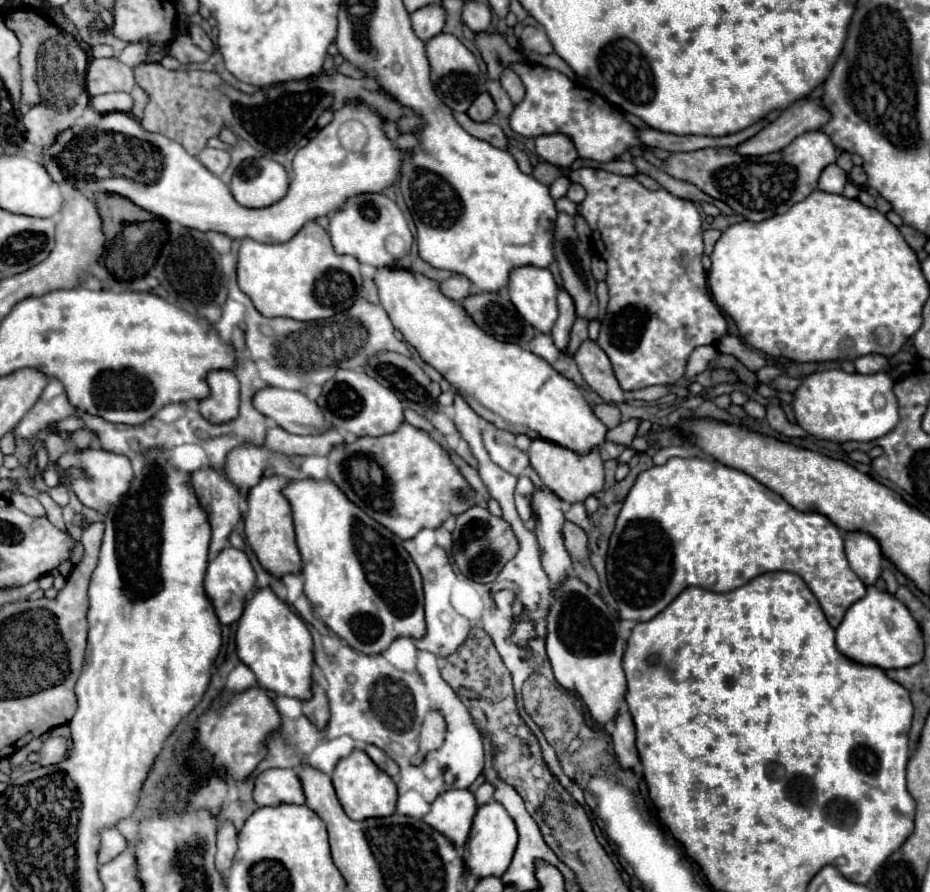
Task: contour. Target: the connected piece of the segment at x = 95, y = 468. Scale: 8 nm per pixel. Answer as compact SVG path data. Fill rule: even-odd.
M85 449L83 453L65 453L59 461L57 461L63 469L69 467L81 467L85 469L85 477L83 479L73 479L71 481L71 489L75 491L75 495L79 497L79 501L85 507L91 507L99 513L105 513L113 503L117 503L131 487L133 481L133 469L131 469L131 461L123 455L105 451L105 449Z

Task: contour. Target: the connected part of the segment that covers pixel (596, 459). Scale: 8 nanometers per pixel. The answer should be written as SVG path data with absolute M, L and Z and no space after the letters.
M535 439L527 453L531 459L531 467L539 473L547 489L551 489L565 503L583 503L589 495L595 495L603 489L603 461L599 451L601 447L595 447L589 455L577 455L551 441Z

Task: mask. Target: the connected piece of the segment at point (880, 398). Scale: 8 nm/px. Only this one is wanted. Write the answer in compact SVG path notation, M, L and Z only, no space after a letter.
M845 371L813 373L797 391L793 401L797 423L813 437L833 443L873 441L897 425L897 399L889 373L849 375Z

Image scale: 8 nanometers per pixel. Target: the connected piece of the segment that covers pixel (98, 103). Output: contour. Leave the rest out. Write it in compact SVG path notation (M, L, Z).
M107 93L105 97L101 97L101 95L93 97L91 107L99 113L111 113L111 111L129 113L133 107L133 99L127 93Z

